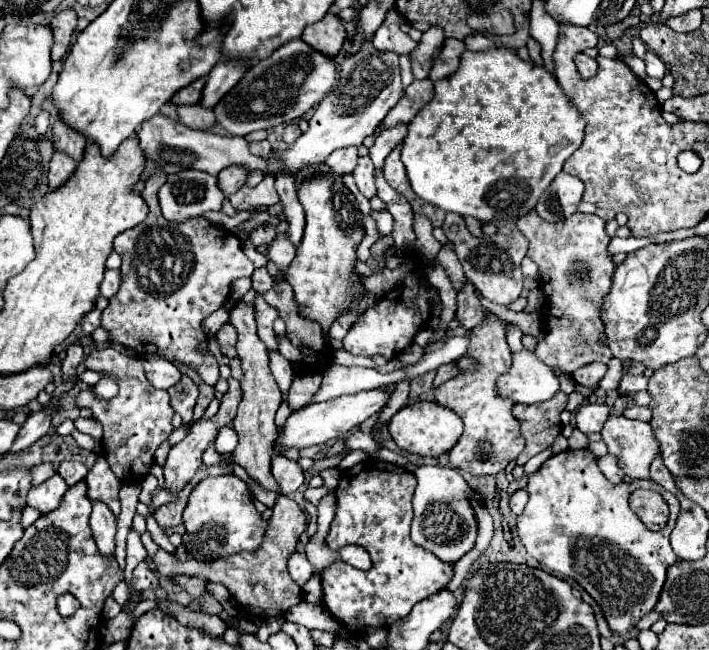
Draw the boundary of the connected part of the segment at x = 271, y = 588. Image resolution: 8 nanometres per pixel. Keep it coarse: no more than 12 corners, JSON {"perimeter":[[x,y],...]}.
{"perimeter":[[280,494],[250,554],[176,574],[224,584],[250,616],[282,616],[302,600],[286,570],[306,514]]}

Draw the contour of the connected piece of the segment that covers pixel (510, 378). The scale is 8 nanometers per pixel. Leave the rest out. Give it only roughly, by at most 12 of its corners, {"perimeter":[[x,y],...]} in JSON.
{"perimeter":[[522,350],[498,378],[502,396],[520,404],[550,400],[558,376]]}

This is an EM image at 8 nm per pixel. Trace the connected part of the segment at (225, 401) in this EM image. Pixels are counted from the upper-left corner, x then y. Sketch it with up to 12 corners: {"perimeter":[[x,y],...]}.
{"perimeter":[[230,378],[218,414],[196,420],[170,448],[166,490],[180,490],[202,466],[204,450],[234,420],[240,384]]}

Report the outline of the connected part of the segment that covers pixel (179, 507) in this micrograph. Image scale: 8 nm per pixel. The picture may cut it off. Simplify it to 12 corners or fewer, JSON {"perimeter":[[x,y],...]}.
{"perimeter":[[186,496],[154,510],[162,530],[182,526]]}

